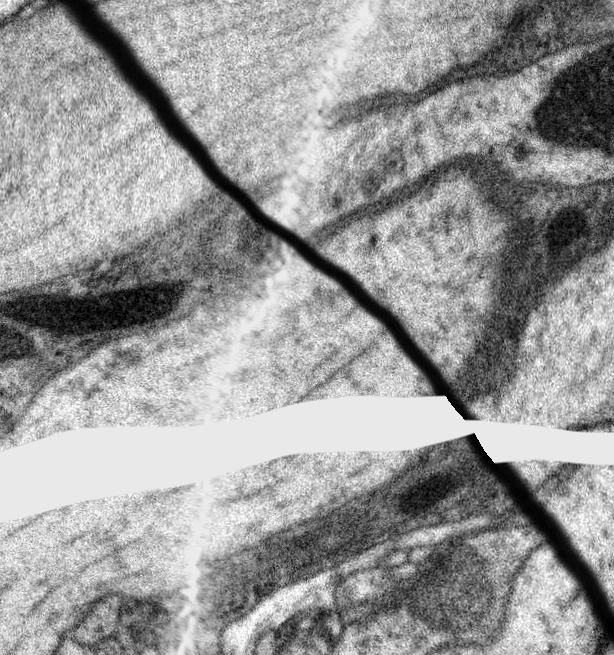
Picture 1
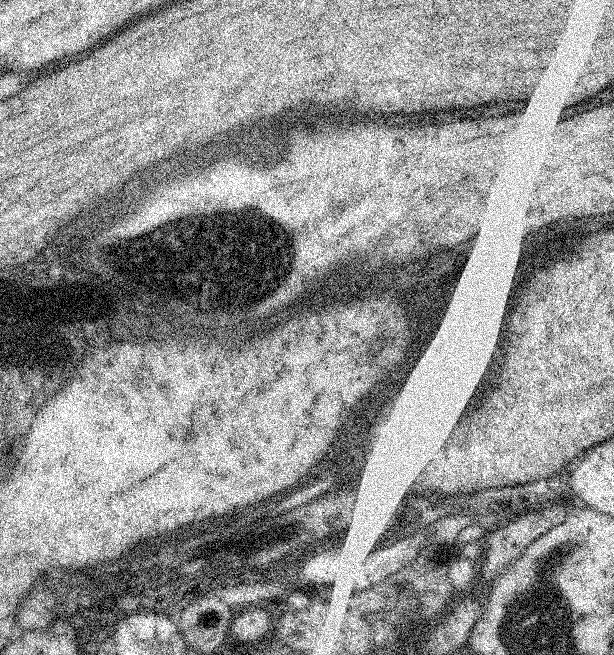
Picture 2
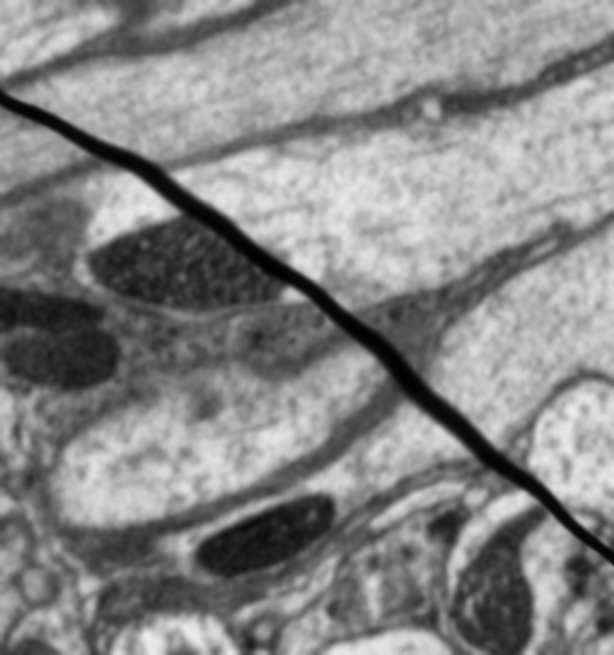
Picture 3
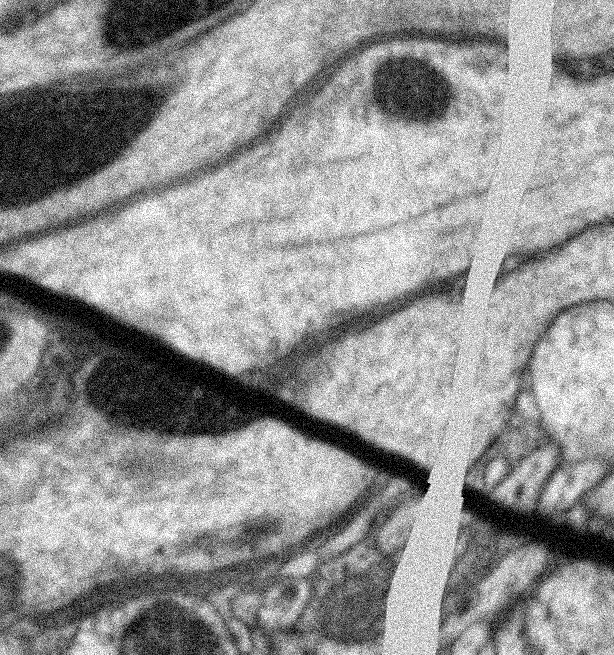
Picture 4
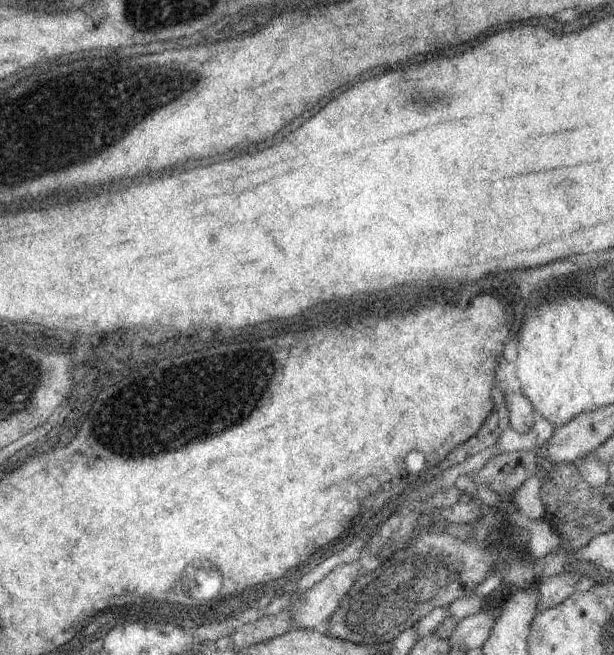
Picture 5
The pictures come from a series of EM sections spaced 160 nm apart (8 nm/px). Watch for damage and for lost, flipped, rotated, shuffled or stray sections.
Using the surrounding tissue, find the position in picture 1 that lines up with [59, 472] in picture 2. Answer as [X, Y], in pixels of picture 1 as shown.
[71, 514]

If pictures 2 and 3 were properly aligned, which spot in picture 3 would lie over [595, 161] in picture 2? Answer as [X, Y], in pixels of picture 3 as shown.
[565, 153]

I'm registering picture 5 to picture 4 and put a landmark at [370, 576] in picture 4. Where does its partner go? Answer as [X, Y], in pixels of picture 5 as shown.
[384, 577]

